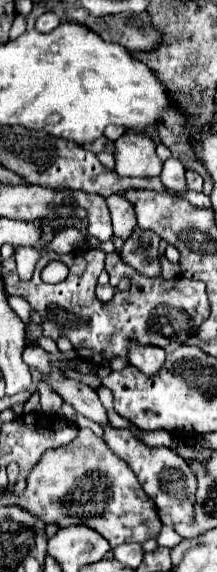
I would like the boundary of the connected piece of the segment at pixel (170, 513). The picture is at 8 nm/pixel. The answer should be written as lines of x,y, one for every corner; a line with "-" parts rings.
109,426
103,432
103,440
135,472
135,476
137,476
139,484
143,486
143,490
147,492
147,496
157,504
161,522
165,526
175,526
181,522
187,522
187,524
193,522
197,480
195,480
195,474
191,472
191,466
187,464
187,460
183,460
171,448
151,448
151,446
143,444
141,440
137,440
129,430
119,430
113,426

